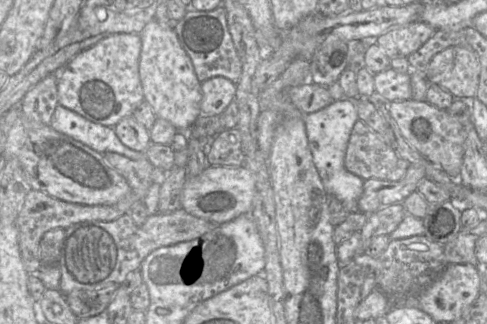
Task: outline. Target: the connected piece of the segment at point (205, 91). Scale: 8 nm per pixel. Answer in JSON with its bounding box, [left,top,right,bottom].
[200,76,236,115]

